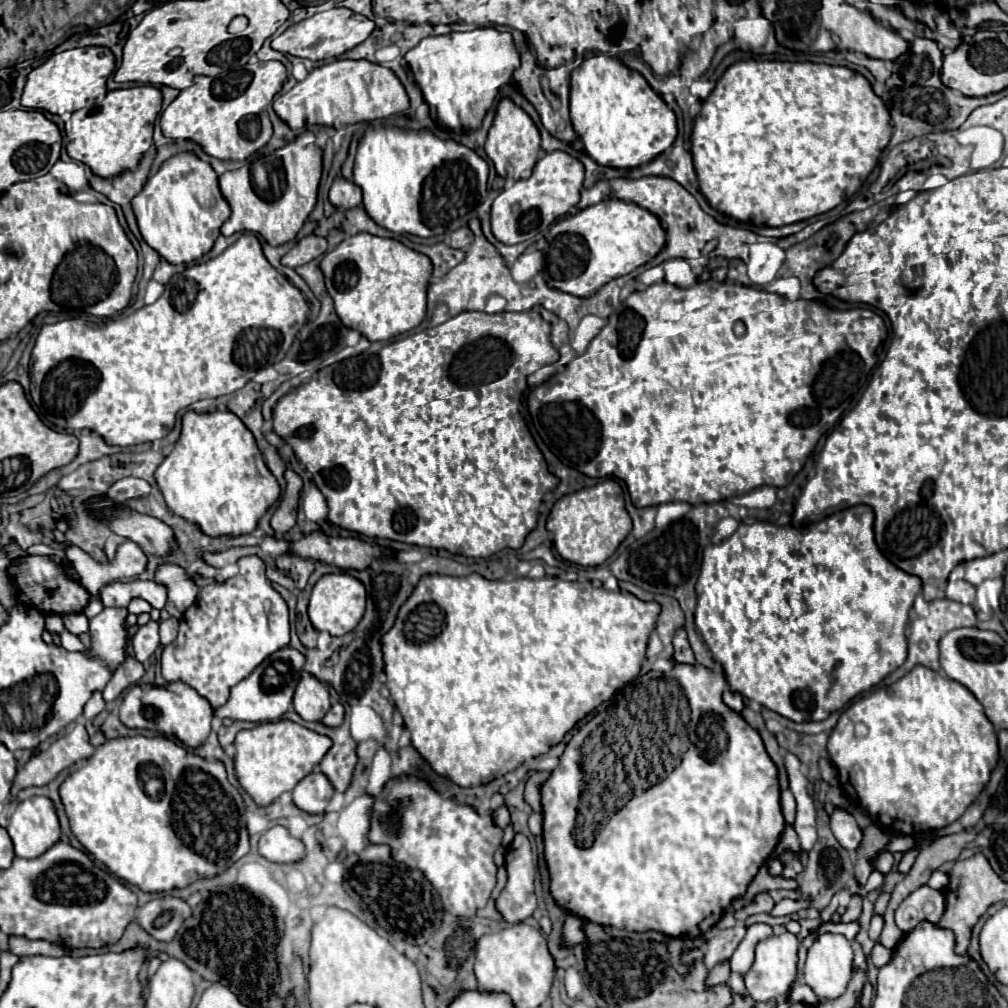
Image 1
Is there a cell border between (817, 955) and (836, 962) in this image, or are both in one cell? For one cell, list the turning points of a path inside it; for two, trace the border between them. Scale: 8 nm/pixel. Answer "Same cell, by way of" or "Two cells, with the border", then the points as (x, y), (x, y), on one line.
Same cell, by way of (827, 957)

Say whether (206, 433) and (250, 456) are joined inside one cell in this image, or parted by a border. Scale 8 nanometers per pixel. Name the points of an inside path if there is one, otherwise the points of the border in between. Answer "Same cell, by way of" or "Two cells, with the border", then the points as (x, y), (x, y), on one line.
Same cell, by way of (217, 441), (229, 435)

